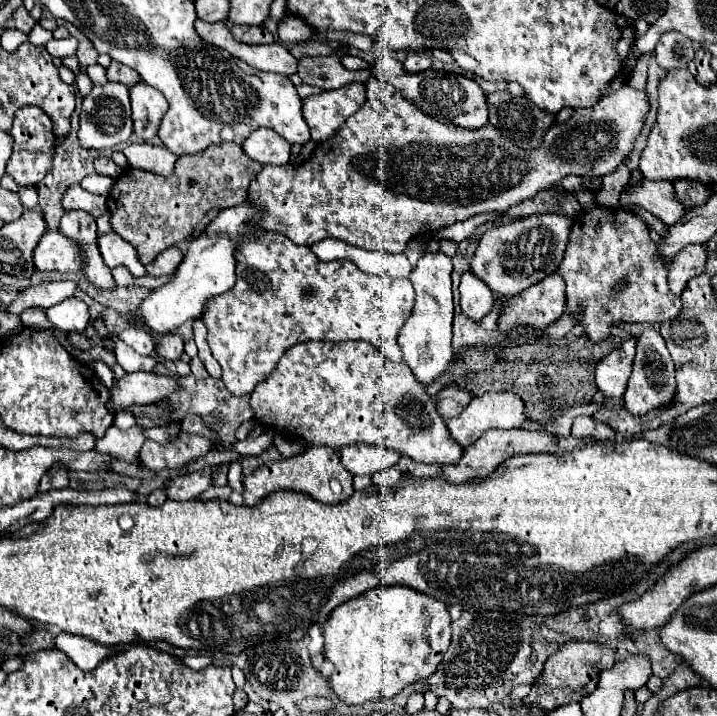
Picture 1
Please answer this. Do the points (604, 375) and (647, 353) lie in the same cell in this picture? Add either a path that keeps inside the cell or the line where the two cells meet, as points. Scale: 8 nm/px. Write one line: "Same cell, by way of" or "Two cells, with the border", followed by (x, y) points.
Two cells, with the border (623, 397), (627, 389), (627, 384), (630, 375), (632, 374), (633, 364), (635, 361), (637, 351), (637, 335)

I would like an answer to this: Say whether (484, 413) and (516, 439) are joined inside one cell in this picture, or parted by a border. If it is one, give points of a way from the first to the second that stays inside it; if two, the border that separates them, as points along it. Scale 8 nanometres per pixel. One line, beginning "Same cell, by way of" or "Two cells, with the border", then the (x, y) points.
Two cells, with the border (465, 448), (472, 446), (482, 435), (484, 435), (484, 433), (487, 433), (490, 429), (498, 428), (503, 430), (512, 430), (521, 428)

